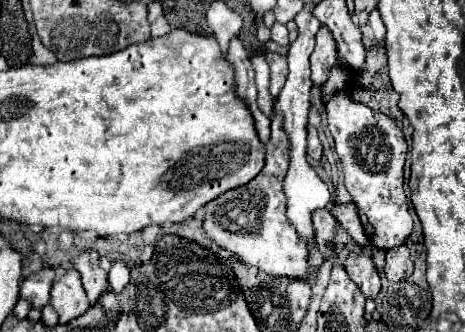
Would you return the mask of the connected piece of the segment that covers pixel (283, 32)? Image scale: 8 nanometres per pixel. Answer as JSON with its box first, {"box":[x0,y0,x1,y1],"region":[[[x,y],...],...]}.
{"box":[272,24,290,46],"region":[[[274,24],[272,26],[272,40],[276,42],[276,44],[280,44],[280,46],[290,46],[290,42],[288,42],[288,30],[286,30],[286,26],[284,24]]]}

